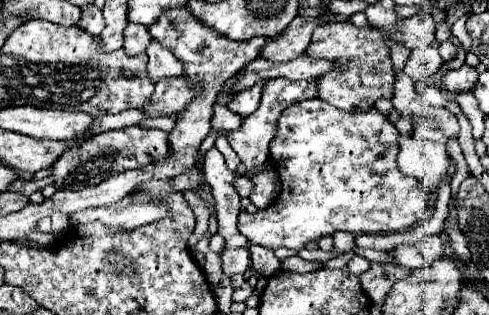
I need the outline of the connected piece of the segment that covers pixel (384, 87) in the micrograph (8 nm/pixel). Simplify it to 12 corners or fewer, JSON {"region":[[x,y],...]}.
{"region":[[423,16],[397,34],[319,26],[309,54],[341,62],[317,78],[319,98],[341,110],[369,110],[393,98],[387,40],[429,46]]}

